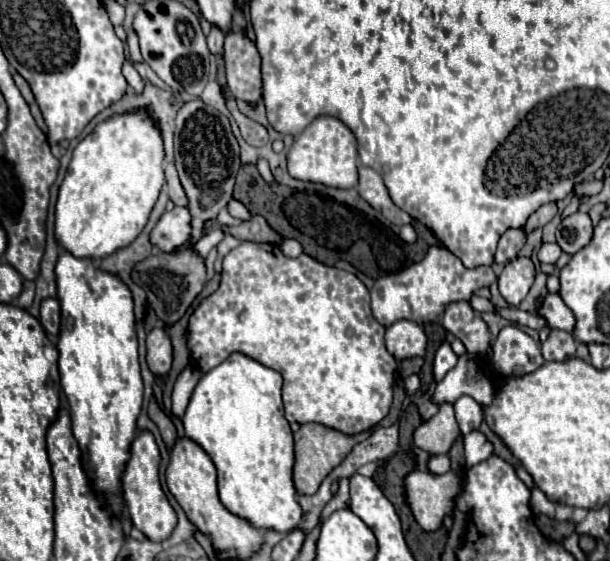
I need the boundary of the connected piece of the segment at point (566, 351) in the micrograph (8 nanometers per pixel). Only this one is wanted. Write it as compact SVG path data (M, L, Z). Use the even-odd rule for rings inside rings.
M552 329L548 339L542 343L542 355L546 361L564 361L572 357L574 351L576 351L576 345L572 335L560 329Z

